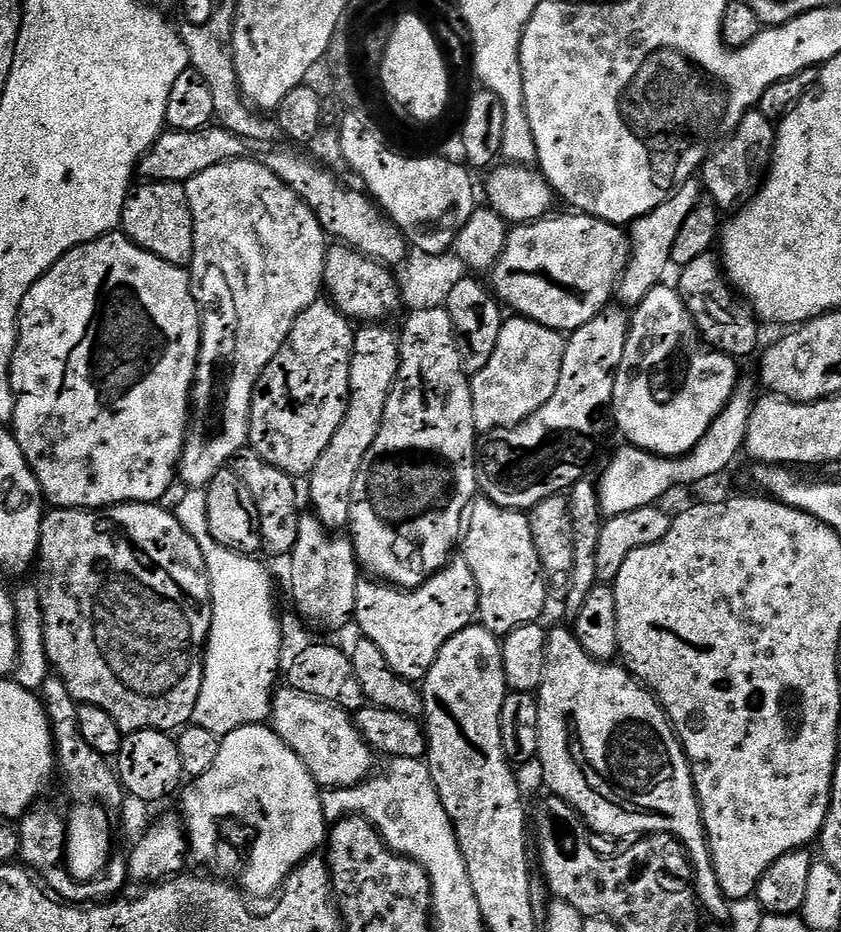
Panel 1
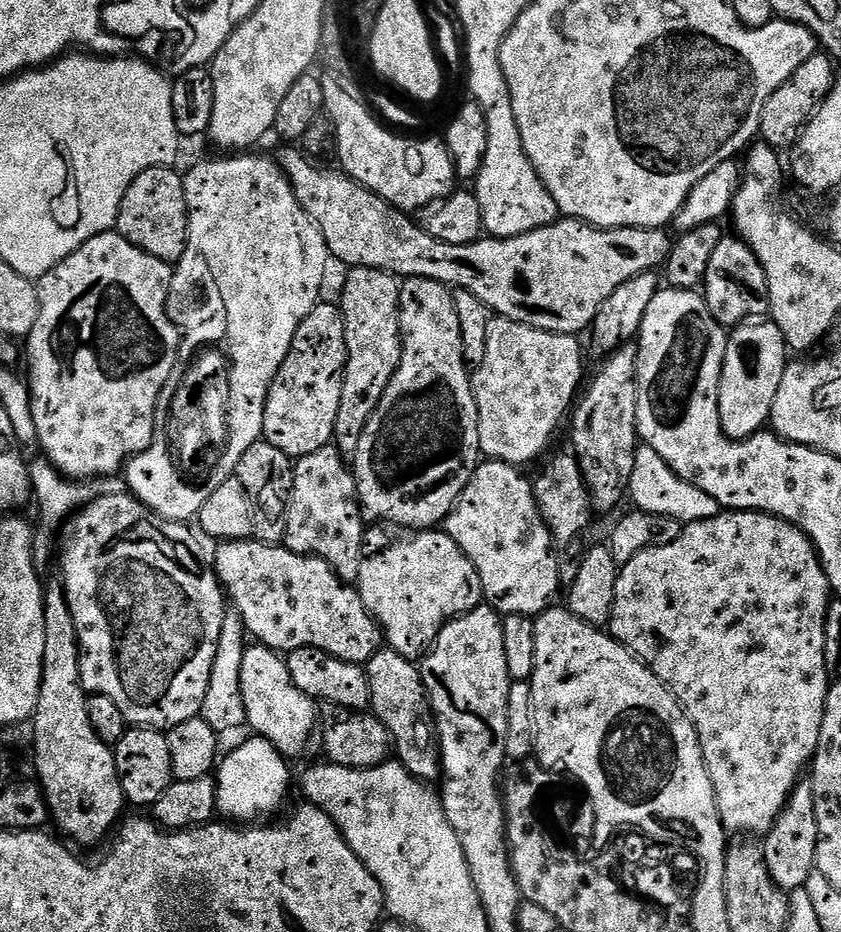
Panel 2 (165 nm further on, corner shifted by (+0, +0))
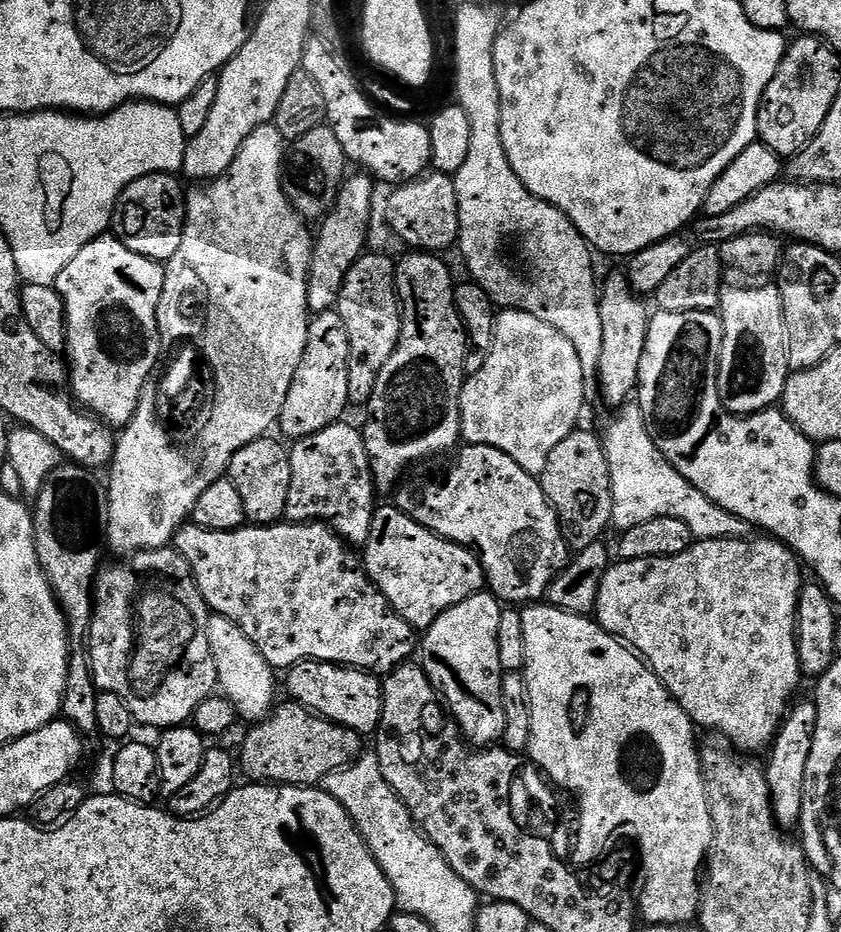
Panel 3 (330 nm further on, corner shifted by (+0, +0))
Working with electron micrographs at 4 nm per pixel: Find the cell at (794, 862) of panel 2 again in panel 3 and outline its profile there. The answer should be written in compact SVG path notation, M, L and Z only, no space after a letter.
M797 699L780 723L772 746L767 753L768 764L764 777L772 795L772 813L776 823L785 830L795 829L802 818L802 793L806 791L806 762L810 762L810 750L814 747L814 726L818 726L818 710L811 699Z

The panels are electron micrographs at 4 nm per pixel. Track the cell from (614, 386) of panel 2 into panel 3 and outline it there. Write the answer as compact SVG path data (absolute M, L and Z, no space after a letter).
M623 271L612 272L603 277L598 288L600 305L598 318L602 318L602 354L598 357L595 383L600 383L600 396L612 407L619 409L633 399L640 382L642 354L646 350L650 311L643 299L632 289Z

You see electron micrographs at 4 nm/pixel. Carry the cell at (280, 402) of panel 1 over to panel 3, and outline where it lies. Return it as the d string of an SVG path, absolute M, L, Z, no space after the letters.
M330 312L315 313L308 321L308 337L306 350L298 370L294 374L294 382L290 382L290 394L286 394L286 406L282 406L282 414L278 421L289 441L295 442L306 438L310 434L318 434L318 430L326 430L326 426L337 423L344 412L344 407L349 407L348 399L348 359L350 358L350 338L346 338L346 326L342 322L340 313Z

